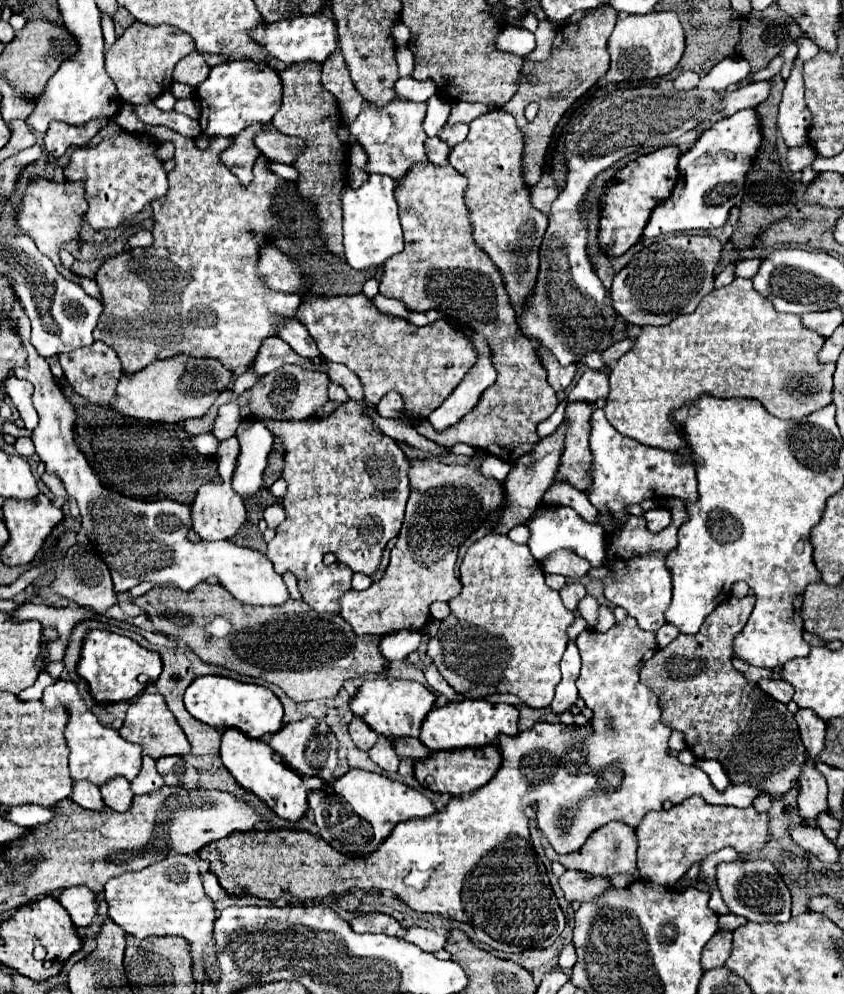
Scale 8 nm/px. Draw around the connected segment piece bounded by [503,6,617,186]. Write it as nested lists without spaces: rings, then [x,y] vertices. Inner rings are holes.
[[[599,6],[595,10],[589,10],[587,16],[575,24],[563,24],[557,30],[555,46],[551,52],[551,58],[547,62],[525,62],[521,72],[521,84],[519,92],[503,106],[503,110],[511,112],[517,120],[517,124],[525,130],[527,136],[527,148],[525,148],[525,160],[523,160],[523,178],[527,184],[537,184],[543,174],[547,148],[553,136],[555,126],[563,118],[563,114],[609,70],[609,52],[607,52],[607,40],[611,36],[611,30],[615,26],[617,12],[607,6]],[[537,102],[539,112],[533,120],[525,118],[525,108]]]

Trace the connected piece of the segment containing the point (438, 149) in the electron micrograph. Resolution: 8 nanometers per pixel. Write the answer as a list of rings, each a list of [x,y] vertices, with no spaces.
[[[427,138],[425,140],[425,148],[427,148],[427,158],[429,158],[431,164],[439,164],[439,166],[447,164],[451,148],[443,140],[439,140],[439,138]]]

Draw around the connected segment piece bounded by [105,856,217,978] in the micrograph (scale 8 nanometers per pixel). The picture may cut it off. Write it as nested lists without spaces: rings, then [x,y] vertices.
[[[169,856],[139,872],[125,872],[105,884],[105,900],[109,904],[109,918],[127,934],[143,940],[149,936],[179,934],[191,944],[193,962],[199,962],[211,978],[215,972],[215,952],[211,944],[211,930],[217,918],[215,906],[207,900],[201,884],[201,872],[189,856]]]

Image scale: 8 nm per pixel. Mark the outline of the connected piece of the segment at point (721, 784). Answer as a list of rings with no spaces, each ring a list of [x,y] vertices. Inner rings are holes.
[[[697,760],[697,766],[709,774],[713,786],[717,786],[717,790],[725,790],[729,786],[729,776],[725,772],[725,768],[721,766],[721,762],[717,760]]]

